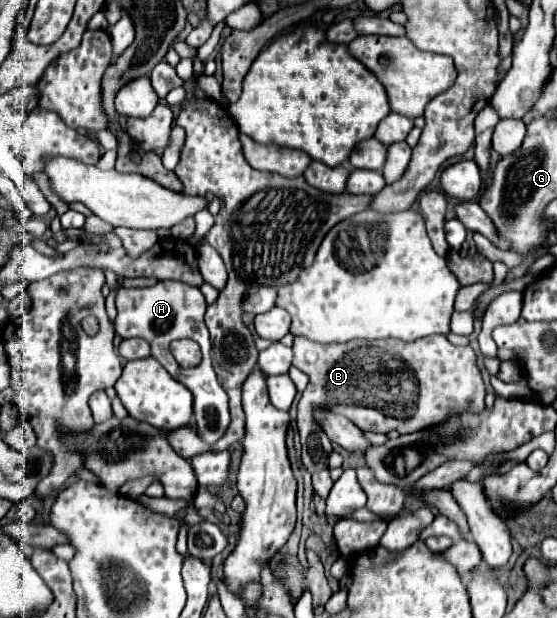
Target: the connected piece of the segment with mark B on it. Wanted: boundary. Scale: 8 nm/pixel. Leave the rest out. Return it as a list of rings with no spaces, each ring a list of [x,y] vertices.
[[[302,336],[294,338],[294,360],[292,364],[308,374],[310,382],[298,402],[298,434],[302,440],[302,464],[304,468],[314,474],[328,468],[328,454],[330,454],[330,440],[328,436],[312,422],[312,408],[324,406],[336,414],[350,418],[358,428],[370,432],[390,432],[398,430],[400,434],[418,432],[430,426],[438,426],[450,420],[458,412],[480,412],[484,406],[484,382],[482,374],[476,366],[476,352],[466,346],[454,346],[446,340],[446,336],[426,336],[414,342],[402,342],[394,338],[384,340],[352,340],[346,344],[316,344]]]

